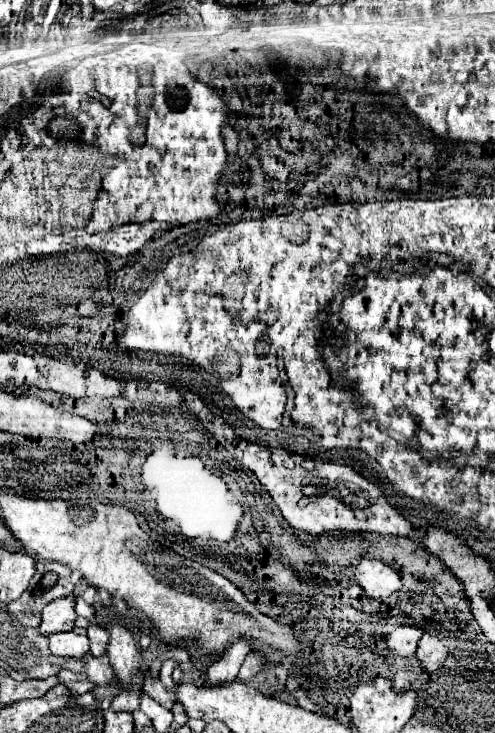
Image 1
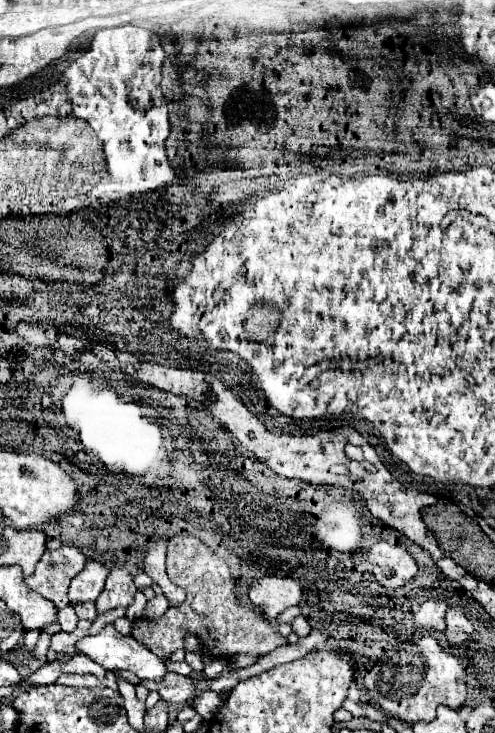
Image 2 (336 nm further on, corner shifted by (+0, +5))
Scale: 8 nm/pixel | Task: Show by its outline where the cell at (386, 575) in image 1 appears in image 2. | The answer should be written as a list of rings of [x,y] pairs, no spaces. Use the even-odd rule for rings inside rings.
[[[388,542],[374,544],[368,550],[368,562],[368,570],[374,572],[376,578],[384,572],[384,580],[392,590],[408,584],[418,572],[416,560],[410,556],[410,552]]]

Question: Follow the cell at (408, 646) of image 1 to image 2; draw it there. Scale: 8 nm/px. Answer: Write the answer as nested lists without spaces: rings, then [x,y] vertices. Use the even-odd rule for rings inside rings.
[[[436,598],[426,600],[420,606],[420,610],[416,612],[416,624],[422,626],[422,628],[428,628],[428,630],[442,632],[446,628],[446,620],[444,620],[446,608],[448,606],[442,600],[436,600]]]

